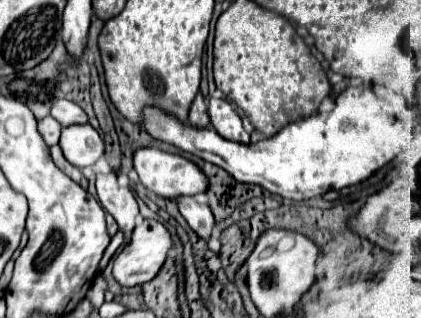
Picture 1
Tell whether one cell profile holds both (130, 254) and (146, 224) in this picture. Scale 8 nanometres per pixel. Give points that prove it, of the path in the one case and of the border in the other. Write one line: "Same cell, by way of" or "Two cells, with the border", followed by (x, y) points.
Same cell, by way of (143, 242)

